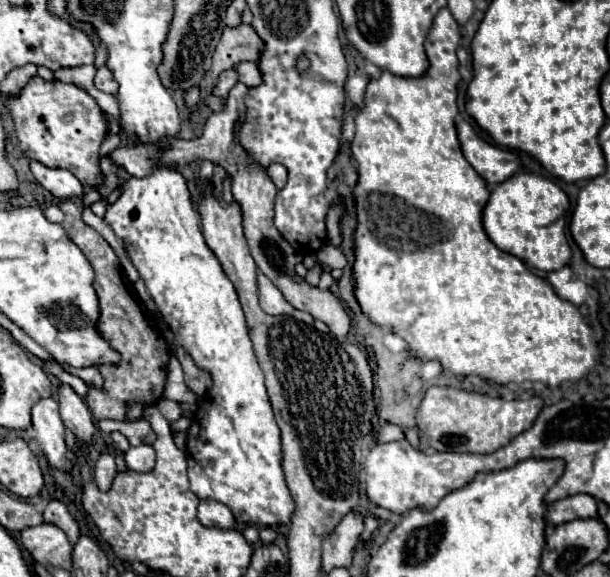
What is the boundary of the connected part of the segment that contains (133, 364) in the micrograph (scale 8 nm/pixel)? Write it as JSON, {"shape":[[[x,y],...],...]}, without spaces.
{"shape":[[[62,199],[58,205],[64,211],[62,227],[68,233],[68,237],[78,245],[78,249],[84,253],[88,263],[94,269],[94,289],[100,303],[100,317],[96,323],[98,333],[110,343],[110,347],[120,353],[120,361],[114,365],[98,365],[98,371],[104,377],[102,387],[88,385],[86,393],[86,405],[90,407],[96,421],[102,419],[114,419],[114,421],[126,421],[128,407],[136,403],[144,405],[156,405],[166,387],[166,369],[170,361],[170,347],[166,339],[160,333],[160,327],[156,327],[154,317],[150,317],[150,311],[146,305],[136,297],[134,287],[130,285],[114,249],[104,241],[104,237],[88,227],[82,221],[82,207],[72,199]]]}

